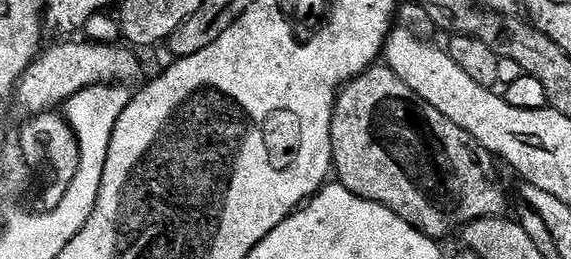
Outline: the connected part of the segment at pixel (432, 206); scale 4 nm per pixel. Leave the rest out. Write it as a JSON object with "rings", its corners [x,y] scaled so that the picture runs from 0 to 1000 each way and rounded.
{"rings":[[[676,247],[648,255],[637,286],[630,286],[629,297],[609,317],[599,347],[592,351],[580,467],[580,568],[583,571],[580,637],[592,714],[611,726],[611,741],[618,741],[618,757],[632,757],[632,772],[646,772],[681,803],[681,819],[702,834],[702,849],[709,849],[718,873],[730,880],[746,919],[776,927],[788,888],[802,892],[828,849],[863,842],[883,822],[881,792],[886,788],[888,764],[881,753],[879,726],[865,703],[867,641],[860,629],[865,625],[863,598],[842,556],[835,556],[835,541],[828,541],[828,525],[821,525],[821,510],[814,510],[814,494],[800,494],[800,479],[793,479],[793,463],[779,463],[779,448],[772,448],[772,432],[765,432],[765,417],[758,417],[758,402],[737,386],[730,371],[730,355],[723,355],[716,340],[716,324],[709,324],[709,309],[697,301]]]}

